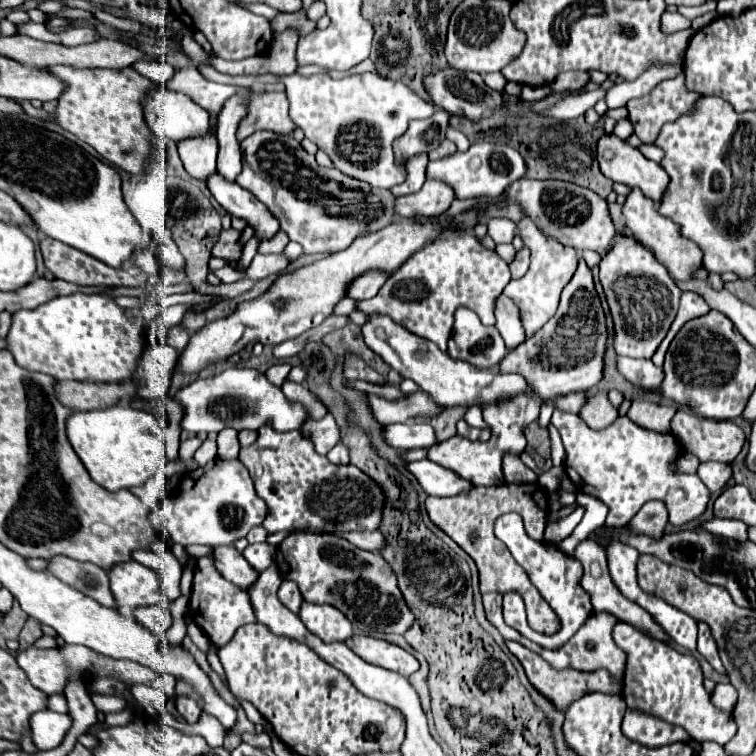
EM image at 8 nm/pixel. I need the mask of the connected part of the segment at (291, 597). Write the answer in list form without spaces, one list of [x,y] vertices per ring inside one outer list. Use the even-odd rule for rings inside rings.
[[[284,580],[284,582],[280,584],[278,598],[280,598],[280,602],[282,602],[288,610],[292,610],[294,614],[300,610],[302,596],[300,596],[300,590],[298,590],[296,582],[292,582],[292,580]]]

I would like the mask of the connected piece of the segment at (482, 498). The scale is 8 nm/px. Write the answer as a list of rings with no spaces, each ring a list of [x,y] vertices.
[[[500,484],[500,486],[474,486],[472,492],[452,498],[426,498],[426,510],[430,520],[442,528],[462,550],[472,556],[480,572],[480,590],[486,592],[518,592],[526,604],[528,624],[532,630],[542,634],[556,634],[560,630],[560,620],[548,602],[538,594],[538,590],[528,580],[526,572],[516,564],[504,542],[494,538],[494,522],[504,512],[516,512],[522,516],[528,536],[534,540],[544,540],[546,516],[548,516],[548,492],[540,484]]]

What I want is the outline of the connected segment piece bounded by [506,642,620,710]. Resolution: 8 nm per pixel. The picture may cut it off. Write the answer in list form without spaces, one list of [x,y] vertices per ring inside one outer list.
[[[506,642],[506,644],[508,644],[508,648],[510,648],[510,652],[522,662],[528,680],[530,680],[546,698],[550,698],[550,700],[556,704],[556,708],[560,708],[560,710],[562,710],[562,708],[568,708],[574,700],[582,698],[582,696],[588,694],[588,692],[620,694],[620,682],[612,680],[610,674],[608,674],[606,670],[598,670],[598,672],[592,672],[592,674],[584,674],[584,672],[576,672],[576,670],[562,670],[562,672],[556,672],[556,670],[552,670],[538,654],[530,652],[528,648],[520,646],[518,642]]]

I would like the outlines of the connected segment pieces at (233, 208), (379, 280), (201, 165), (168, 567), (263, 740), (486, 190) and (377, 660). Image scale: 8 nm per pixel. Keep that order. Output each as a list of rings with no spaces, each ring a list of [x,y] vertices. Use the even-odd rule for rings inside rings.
[[[216,174],[212,176],[212,180],[208,180],[208,188],[230,216],[244,218],[248,226],[254,228],[256,238],[270,240],[280,232],[280,220],[268,208],[264,208],[264,204],[256,200],[256,196],[240,188],[236,182],[226,182]]]
[[[368,272],[368,276],[360,276],[356,278],[350,288],[348,288],[348,296],[356,298],[356,300],[366,300],[378,294],[380,286],[384,284],[388,276],[376,276],[376,272]]]
[[[212,116],[212,136],[182,140],[178,144],[178,154],[186,172],[202,182],[206,182],[212,174],[216,174],[218,144],[214,130],[216,130],[216,116]]]
[[[144,550],[144,552],[134,552],[134,560],[142,562],[144,566],[152,568],[158,574],[162,594],[166,596],[168,602],[172,602],[180,596],[182,566],[174,558],[174,554],[156,554],[152,550]]]
[[[244,734],[242,736],[244,742],[248,742],[250,746],[256,746],[256,748],[268,748],[268,742],[270,742],[270,736],[268,734]]]
[[[478,142],[472,144],[466,152],[456,152],[448,158],[430,160],[426,166],[426,178],[428,180],[442,180],[452,186],[458,200],[462,198],[478,198],[478,196],[500,196],[504,188],[526,176],[526,164],[518,150],[502,144],[490,144],[490,142]]]
[[[358,634],[358,636],[350,636],[346,640],[346,646],[354,654],[358,654],[362,660],[366,660],[368,664],[388,668],[388,670],[398,672],[398,674],[402,674],[406,678],[420,668],[418,660],[412,654],[408,654],[400,646],[390,644],[386,640],[378,640],[378,638]]]

